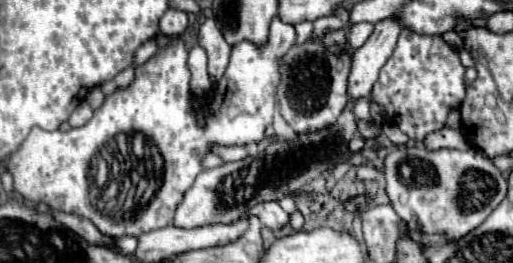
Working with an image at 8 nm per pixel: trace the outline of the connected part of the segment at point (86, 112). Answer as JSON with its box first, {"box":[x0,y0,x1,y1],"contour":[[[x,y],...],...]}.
{"box":[70,101,92,127],"contour":[[[82,101],[82,103],[74,109],[74,113],[72,113],[72,117],[70,117],[70,125],[72,125],[72,127],[80,127],[80,125],[84,125],[86,121],[90,121],[90,117],[92,117],[92,109],[90,109],[90,105],[88,105],[86,101]]]}

